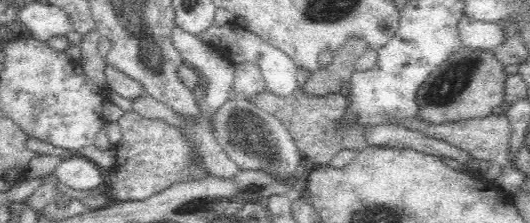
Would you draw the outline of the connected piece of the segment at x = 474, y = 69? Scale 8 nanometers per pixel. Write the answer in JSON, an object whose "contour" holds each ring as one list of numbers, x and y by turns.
{"contour":[[459,49,459,53,451,55,441,67,437,67,425,83,421,83,417,101,421,111,417,111,419,119,429,125,441,123,459,123,471,119,483,119,487,115,495,115,493,109,501,107,505,101,505,73,501,71,501,63,491,57,485,49]]}

